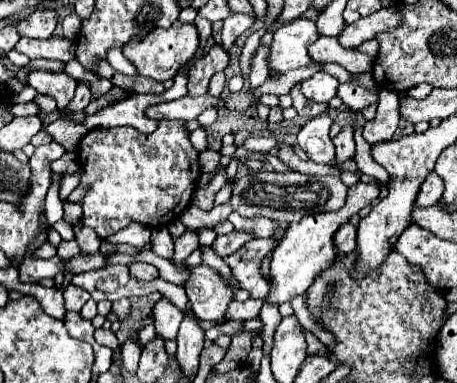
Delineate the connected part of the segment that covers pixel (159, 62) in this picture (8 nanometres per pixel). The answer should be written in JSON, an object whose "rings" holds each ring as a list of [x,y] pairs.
{"rings":[[[175,21],[169,29],[153,29],[141,41],[133,39],[125,45],[125,57],[137,67],[137,71],[155,81],[167,81],[177,75],[177,71],[197,53],[199,49],[199,31],[195,23]]]}

